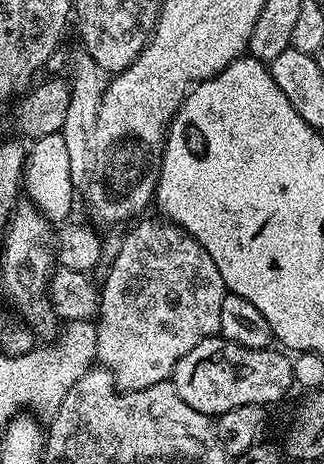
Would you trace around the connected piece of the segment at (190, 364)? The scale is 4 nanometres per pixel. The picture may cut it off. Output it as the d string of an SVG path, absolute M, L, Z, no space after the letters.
M220 337L205 339L199 345L195 345L195 349L184 355L175 365L171 376L173 388L179 393L179 397L183 397L183 401L187 401L187 405L191 405L191 409L210 417L227 413L227 409L239 409L239 405L277 403L288 393L289 387L294 386L293 364L288 354L273 350L247 349Z

